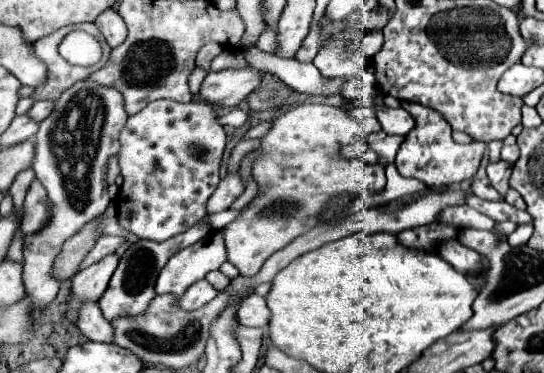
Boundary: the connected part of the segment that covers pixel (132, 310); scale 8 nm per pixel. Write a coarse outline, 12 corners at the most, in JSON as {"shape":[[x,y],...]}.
{"shape":[[201,220],[181,236],[139,240],[121,256],[99,300],[111,322],[145,314],[175,252],[211,232]]}

